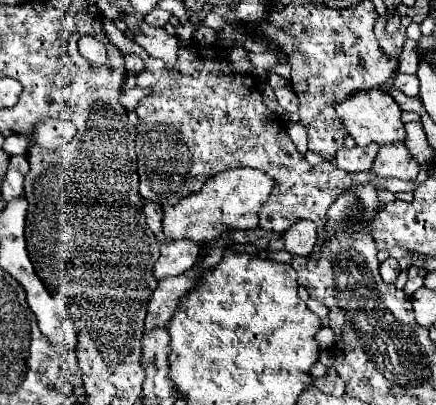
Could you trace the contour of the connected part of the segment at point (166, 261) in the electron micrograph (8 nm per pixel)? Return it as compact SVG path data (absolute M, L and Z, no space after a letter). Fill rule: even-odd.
M189 239L169 241L161 245L161 255L153 267L155 279L165 279L173 275L181 275L189 269L193 269L199 261L201 247Z

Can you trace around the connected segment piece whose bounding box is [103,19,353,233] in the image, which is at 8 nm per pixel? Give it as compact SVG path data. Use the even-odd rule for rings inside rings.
M103 19L103 31L123 55L139 55L145 61L143 71L137 75L137 85L147 87L151 93L141 99L135 113L139 117L137 123L137 173L139 173L139 193L143 199L151 199L157 203L175 203L177 193L181 193L181 199L201 191L207 179L213 175L225 171L229 165L235 167L253 167L263 173L267 173L275 185L269 195L269 199L263 203L259 211L259 227L265 231L287 231L297 221L313 221L317 227L325 227L327 219L325 213L333 199L341 195L343 191L351 189L351 177L349 173L333 167L333 163L319 163L309 165L305 157L293 147L285 125L281 119L269 111L263 105L263 97L259 87L255 85L255 79L247 73L239 73L231 67L225 51L215 45L201 45L197 41L181 43L181 51L177 51L177 63L173 67L165 67L161 59L153 59L151 55L145 55L145 49L135 43L133 39L127 39L111 19Z

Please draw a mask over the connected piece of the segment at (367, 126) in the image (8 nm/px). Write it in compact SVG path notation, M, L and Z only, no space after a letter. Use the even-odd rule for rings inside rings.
M373 87L371 91L357 91L357 93L353 93L353 97L337 103L337 115L343 121L349 135L357 141L357 145L367 145L371 141L375 141L379 145L403 141L405 127L401 123L401 113L403 113L401 107L381 87Z

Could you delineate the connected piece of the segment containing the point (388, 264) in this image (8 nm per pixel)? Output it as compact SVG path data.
M387 259L385 263L381 263L381 279L385 283L393 283L399 273L401 273L401 267L395 259Z

